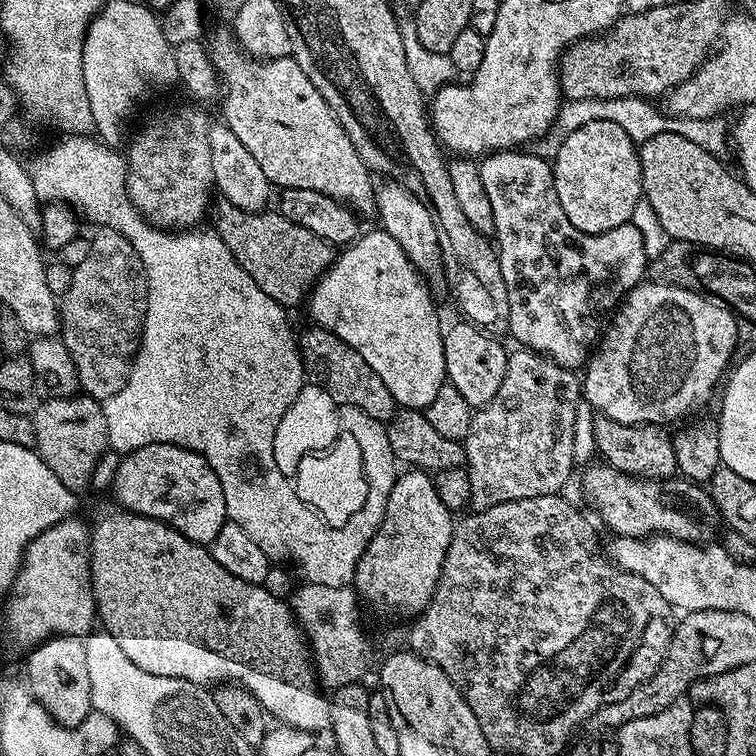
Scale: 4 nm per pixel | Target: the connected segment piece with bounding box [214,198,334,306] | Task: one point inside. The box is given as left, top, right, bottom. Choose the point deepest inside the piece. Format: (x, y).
(286, 260)

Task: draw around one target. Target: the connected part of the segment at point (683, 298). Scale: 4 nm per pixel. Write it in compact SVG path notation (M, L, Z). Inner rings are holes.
M641 282L628 291L611 320L612 325L603 329L587 361L588 377L585 375L582 380L582 396L599 415L619 424L668 426L671 420L690 415L711 398L716 383L718 388L733 363L737 317L731 308L703 292L691 292L673 284Z

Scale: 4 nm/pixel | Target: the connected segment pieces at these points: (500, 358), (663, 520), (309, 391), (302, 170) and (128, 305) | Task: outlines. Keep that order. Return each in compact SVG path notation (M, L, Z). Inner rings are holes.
M459 322L444 332L444 371L447 383L453 384L471 404L479 410L489 404L502 386L502 378L508 369L508 352L495 336L488 335L471 322Z
M592 462L585 468L584 492L592 499L601 522L616 536L647 538L659 534L703 545L713 539L712 531L721 527L720 512L712 495L699 483L683 478L641 480L614 470L606 462Z
M315 382L305 383L300 396L286 406L285 411L279 417L280 430L276 433L276 445L272 448L270 455L274 466L280 471L281 480L284 485L294 486L294 478L300 472L300 464L314 454L314 449L326 450L326 439L338 435L338 430L343 430L348 425L346 412L341 405L335 403L331 396L325 392L321 384ZM316 436L320 436L316 440Z
M231 27L214 29L212 44L207 45L207 50L212 56L216 75L222 81L223 123L228 124L230 130L234 130L234 135L245 144L246 150L250 150L254 162L262 166L262 174L266 174L269 184L277 189L318 190L318 194L344 201L357 213L375 213L376 188L372 184L373 173L362 162L358 150L354 150L354 142L350 142L346 130L342 130L342 122L338 122L326 98L314 90L314 82L306 78L302 66L298 66L296 60L291 56L257 60L237 44L236 33Z
M103 226L91 233L90 255L73 268L70 278L70 290L59 301L60 331L66 350L70 350L70 358L74 358L74 366L78 370L80 387L83 395L93 396L101 402L110 399L130 378L132 360L140 348L140 335L144 329L144 315L148 305L148 279L142 266L142 258L138 258L138 250L130 246L130 242L118 230Z

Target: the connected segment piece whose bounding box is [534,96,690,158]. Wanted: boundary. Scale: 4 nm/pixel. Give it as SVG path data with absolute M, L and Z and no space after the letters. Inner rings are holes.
M623 96L622 98L606 98L605 100L598 98L565 99L560 105L556 121L552 123L552 129L548 131L548 135L535 141L534 151L538 156L554 158L558 154L562 142L570 134L574 134L574 130L586 126L586 122L602 122L603 120L614 122L614 126L622 126L622 130L626 130L626 134L630 134L630 138L635 140L637 145L645 144L650 138L654 138L654 134L662 134L663 132L689 135L689 125L685 121L679 118L669 118L661 109L660 113L652 104L655 103L649 102L642 96Z

